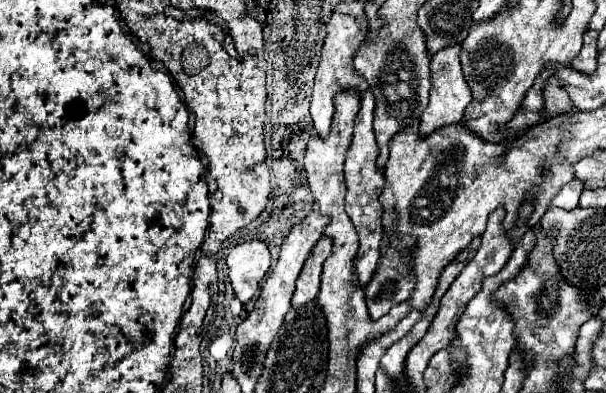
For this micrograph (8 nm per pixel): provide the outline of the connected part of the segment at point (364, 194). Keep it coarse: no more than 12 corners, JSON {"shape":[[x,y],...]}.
{"shape":[[374,96],[360,100],[346,154],[346,214],[362,286],[382,254],[384,174],[376,168]]}

